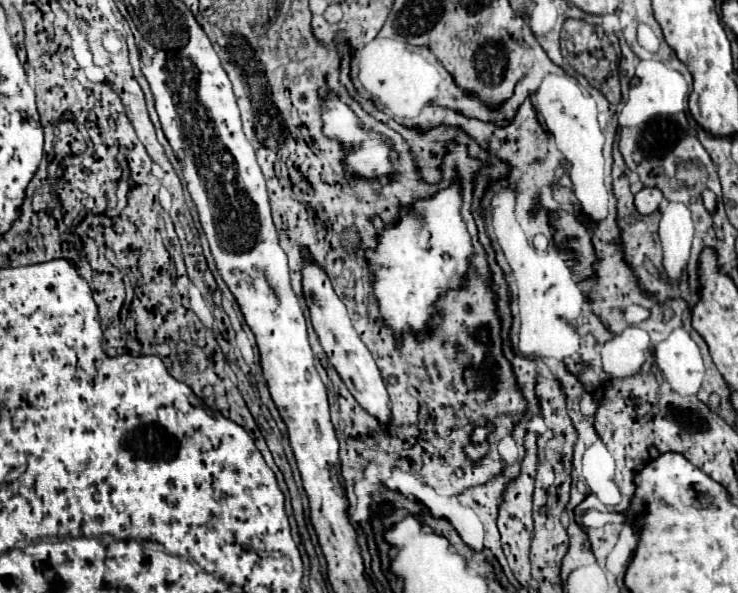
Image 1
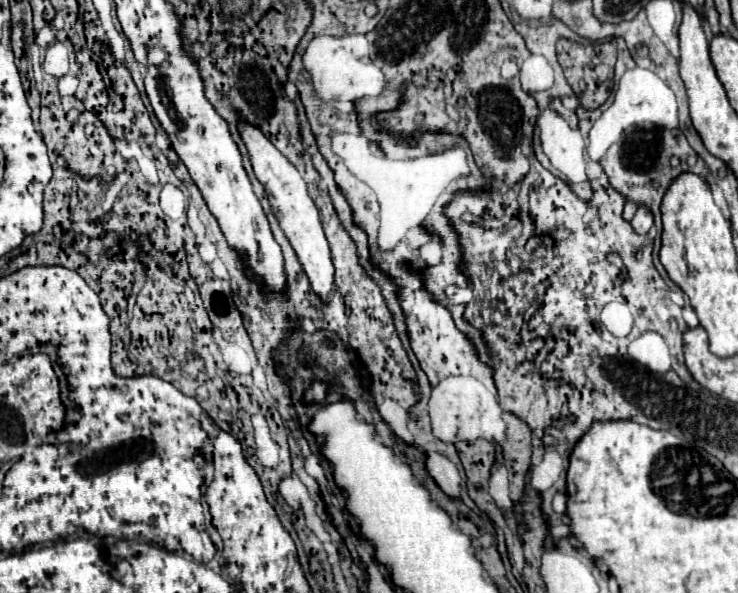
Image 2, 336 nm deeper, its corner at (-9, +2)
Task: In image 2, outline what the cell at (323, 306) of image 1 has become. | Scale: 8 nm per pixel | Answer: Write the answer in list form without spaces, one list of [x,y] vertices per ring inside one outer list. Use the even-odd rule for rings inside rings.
[[[242,124],[240,132],[242,132],[242,138],[246,142],[252,166],[254,166],[254,174],[266,188],[272,212],[278,218],[280,228],[284,230],[288,242],[292,244],[292,248],[294,248],[294,252],[296,252],[296,256],[298,256],[298,260],[300,260],[300,264],[302,264],[314,292],[318,294],[318,298],[322,302],[328,302],[328,294],[332,294],[336,290],[334,262],[332,262],[332,256],[330,256],[328,240],[326,240],[324,230],[322,230],[318,208],[312,202],[312,198],[308,196],[308,192],[306,192],[306,182],[298,174],[298,170],[272,146],[272,142],[268,142],[264,138],[264,134],[260,134],[260,130],[256,130],[254,126]]]

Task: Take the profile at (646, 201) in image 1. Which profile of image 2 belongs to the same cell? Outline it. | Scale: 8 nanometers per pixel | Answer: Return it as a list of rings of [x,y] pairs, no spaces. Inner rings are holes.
[[[640,204],[630,224],[632,224],[632,228],[634,228],[638,234],[648,234],[648,230],[650,230],[652,224],[654,224],[654,216],[652,216],[650,208],[644,206],[644,204]]]

